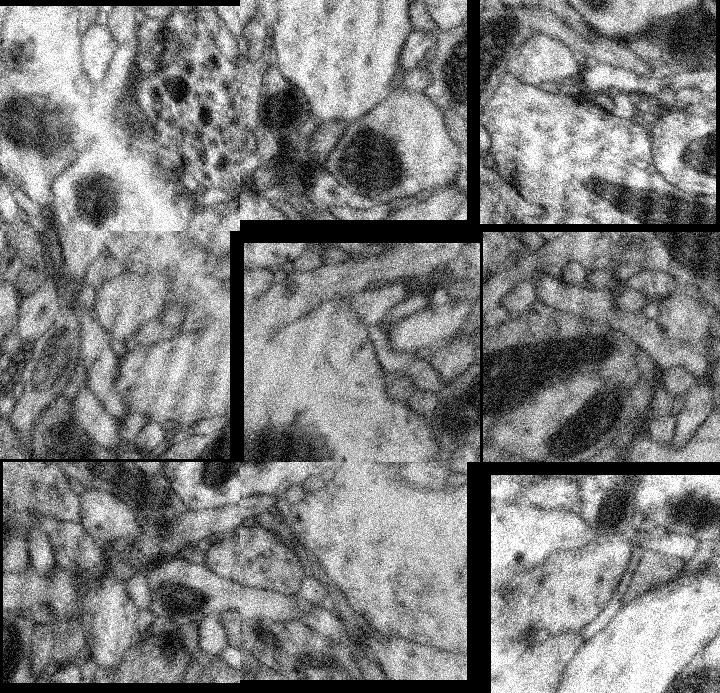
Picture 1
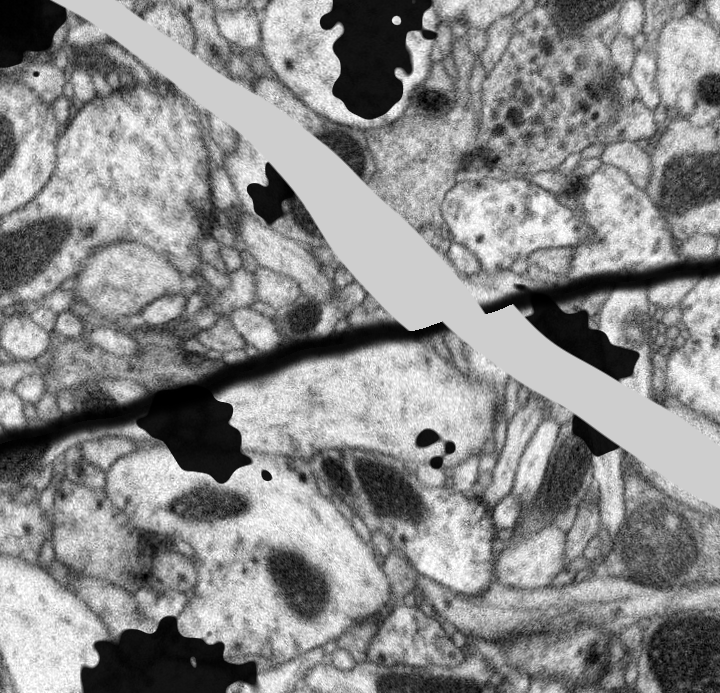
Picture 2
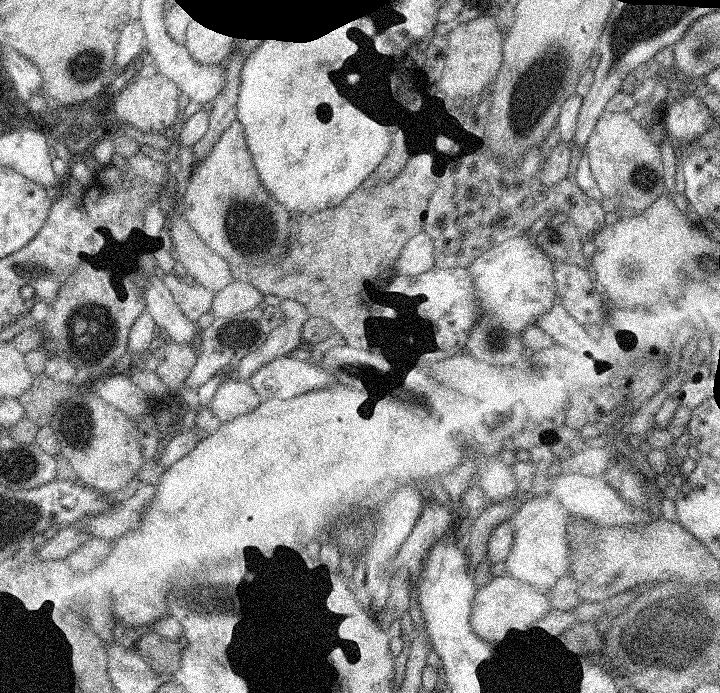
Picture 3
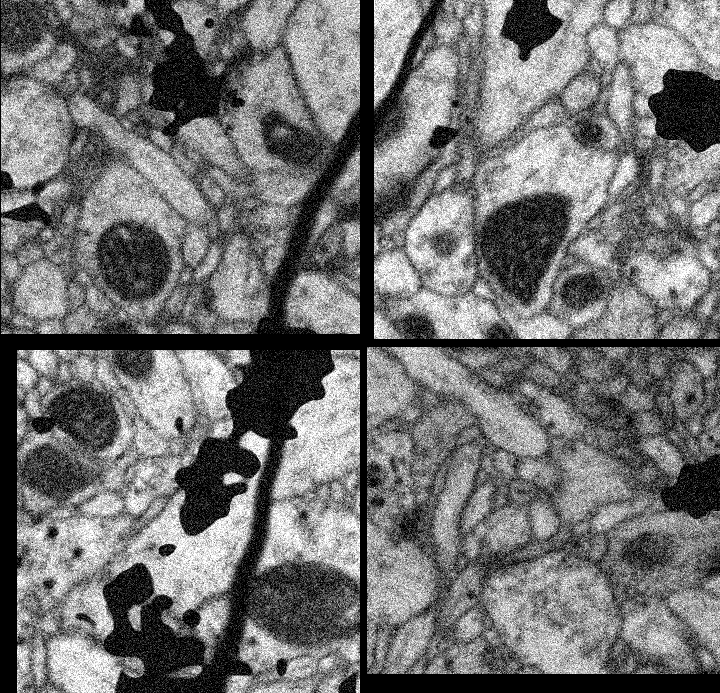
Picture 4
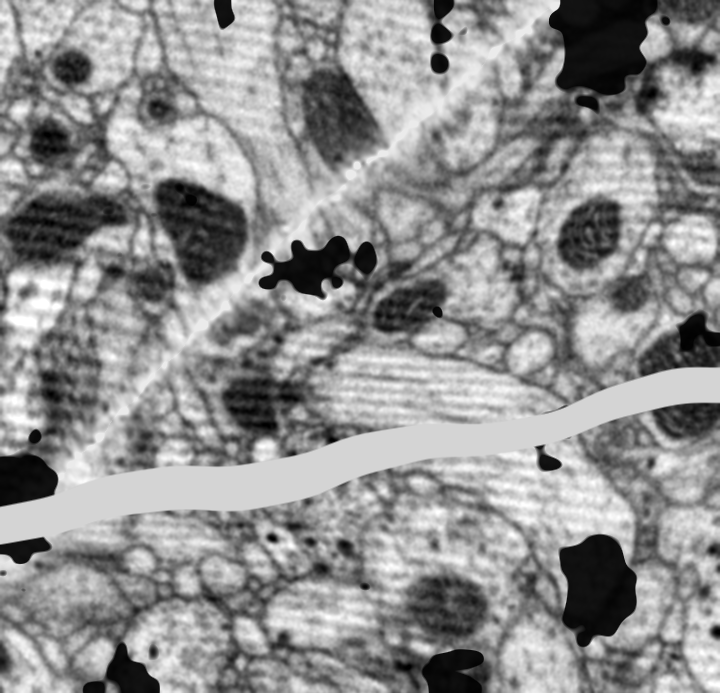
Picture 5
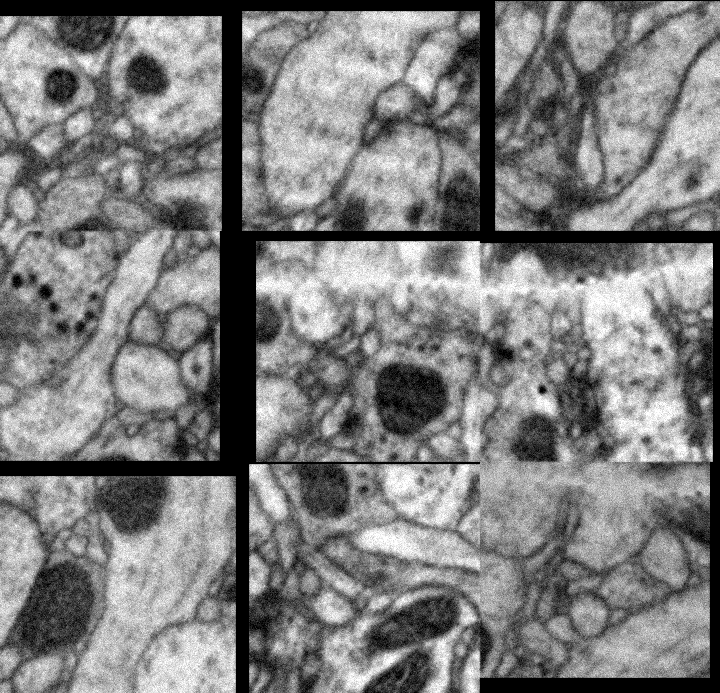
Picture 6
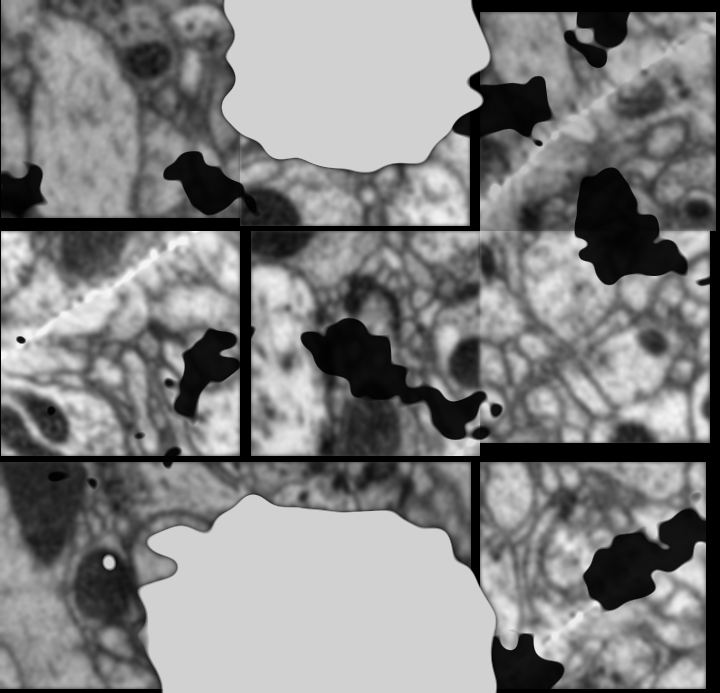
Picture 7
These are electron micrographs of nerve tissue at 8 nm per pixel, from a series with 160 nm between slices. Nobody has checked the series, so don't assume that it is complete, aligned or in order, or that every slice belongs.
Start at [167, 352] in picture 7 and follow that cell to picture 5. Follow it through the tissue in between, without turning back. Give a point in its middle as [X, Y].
[250, 638]

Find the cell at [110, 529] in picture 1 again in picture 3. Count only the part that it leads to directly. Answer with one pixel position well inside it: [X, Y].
[503, 609]

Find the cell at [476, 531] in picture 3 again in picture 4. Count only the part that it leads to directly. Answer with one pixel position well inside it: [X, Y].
[480, 504]

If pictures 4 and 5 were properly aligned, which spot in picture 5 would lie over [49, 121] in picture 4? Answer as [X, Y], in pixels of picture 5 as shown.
[658, 91]

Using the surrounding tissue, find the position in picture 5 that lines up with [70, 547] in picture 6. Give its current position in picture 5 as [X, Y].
[323, 49]

